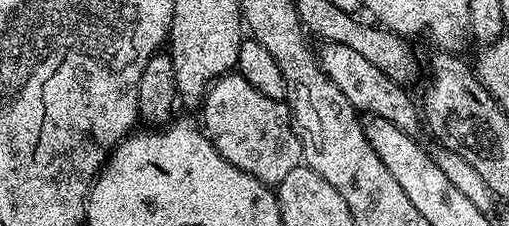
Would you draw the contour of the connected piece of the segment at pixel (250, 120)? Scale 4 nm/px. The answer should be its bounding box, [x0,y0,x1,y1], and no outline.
[201,72,303,187]

